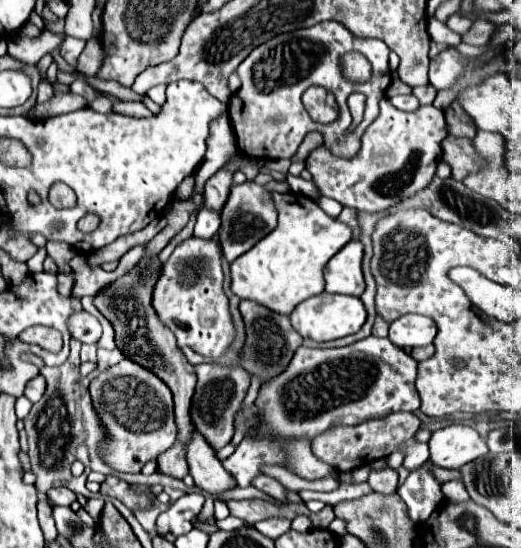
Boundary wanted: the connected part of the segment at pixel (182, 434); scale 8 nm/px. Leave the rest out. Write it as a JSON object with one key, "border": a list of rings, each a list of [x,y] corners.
{"border":[[[133,268],[129,274],[117,278],[111,286],[103,288],[95,296],[95,306],[113,324],[115,340],[117,340],[119,350],[123,350],[123,354],[127,358],[131,358],[133,362],[149,368],[163,382],[167,382],[167,386],[171,388],[173,400],[175,400],[175,420],[179,424],[179,442],[157,458],[157,472],[167,474],[167,476],[177,478],[177,480],[183,480],[185,474],[189,472],[187,462],[185,462],[185,454],[183,454],[183,444],[187,442],[187,438],[193,430],[193,424],[191,424],[191,418],[189,418],[189,406],[191,406],[191,396],[193,396],[197,376],[195,376],[193,366],[185,360],[183,352],[177,348],[175,336],[171,334],[171,330],[167,330],[159,322],[155,310],[151,308],[151,290],[153,290],[153,284],[155,284],[157,276],[159,276],[159,270],[155,270],[153,278],[143,282],[139,278],[139,270]]]}

